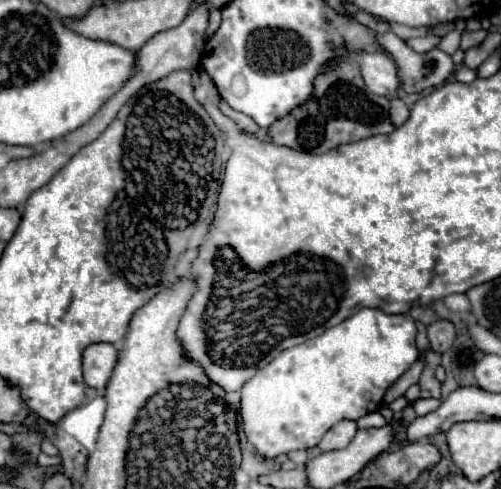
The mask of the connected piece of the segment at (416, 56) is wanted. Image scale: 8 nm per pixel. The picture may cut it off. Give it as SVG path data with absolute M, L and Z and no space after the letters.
M376 35L378 43L392 55L398 65L398 77L406 93L422 93L448 81L454 73L454 63L448 53L438 47L428 53L416 53L398 35Z

